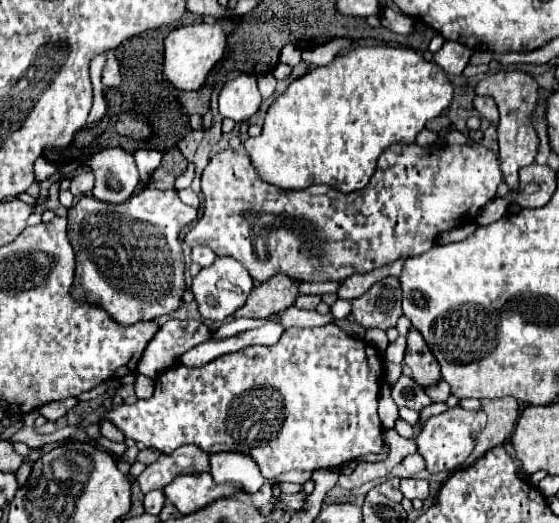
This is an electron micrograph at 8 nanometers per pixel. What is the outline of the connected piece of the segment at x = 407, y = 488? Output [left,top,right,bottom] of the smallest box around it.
[401,478,429,500]

